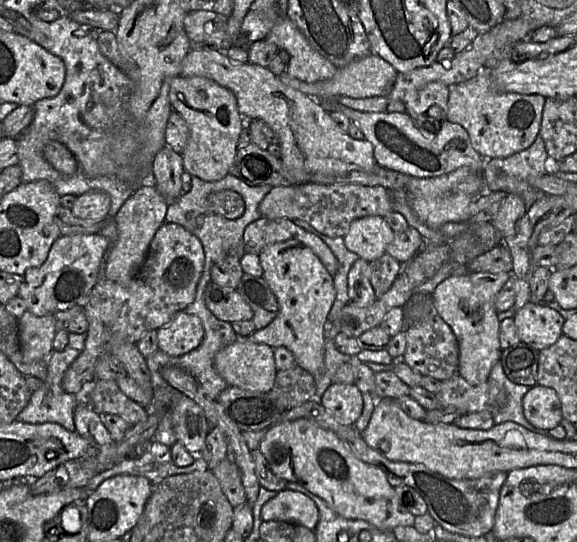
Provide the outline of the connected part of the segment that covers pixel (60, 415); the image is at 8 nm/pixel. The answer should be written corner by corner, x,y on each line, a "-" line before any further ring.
68,347
62,351
52,351
50,356
47,358
48,372
46,379
43,381
43,384
39,389
32,392
29,404
17,416
17,421
30,424
54,422
60,424
68,431
76,431
74,411
78,403
77,397
64,391
62,388
62,379
66,370
80,355
80,353
81,351

